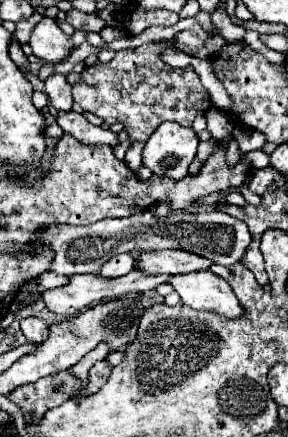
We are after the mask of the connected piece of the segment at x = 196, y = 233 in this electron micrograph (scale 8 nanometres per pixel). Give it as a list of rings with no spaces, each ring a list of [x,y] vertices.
[[[143,209],[123,219],[105,219],[89,227],[75,225],[49,225],[41,229],[41,235],[33,239],[27,247],[37,253],[49,249],[55,253],[49,271],[57,275],[77,275],[77,273],[97,273],[105,261],[125,251],[157,251],[157,249],[185,249],[201,257],[211,259],[217,265],[233,265],[243,259],[243,253],[251,245],[251,233],[247,225],[223,211],[211,209],[201,213],[173,211],[169,217],[157,217]]]

